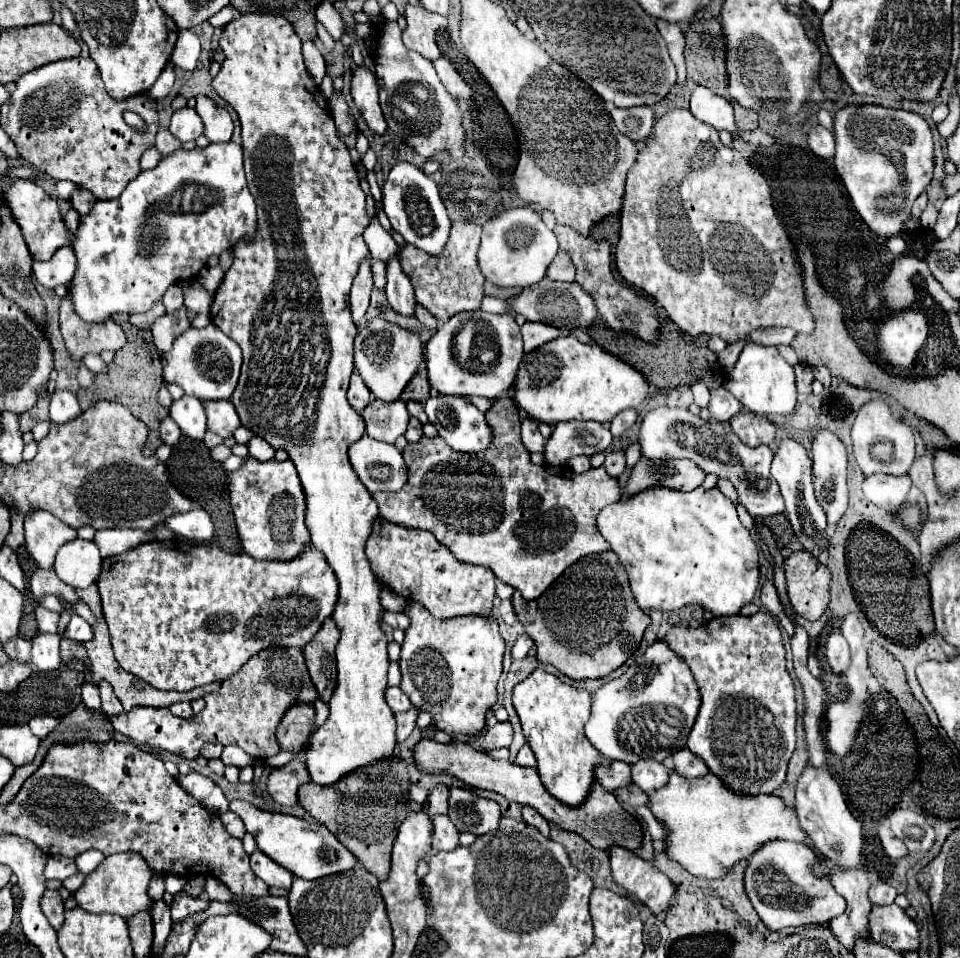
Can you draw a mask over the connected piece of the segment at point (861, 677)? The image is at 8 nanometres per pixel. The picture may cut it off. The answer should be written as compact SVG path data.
M849 613L843 623L841 623L841 631L845 635L845 639L849 641L849 647L851 647L851 667L849 671L845 673L845 683L849 687L849 697L845 701L835 701L827 707L827 721L829 721L829 729L827 729L827 735L825 735L825 741L827 741L827 747L835 753L835 755L845 755L851 751L853 747L853 739L855 739L855 733L857 733L857 727L859 723L865 719L865 713L867 713L867 703L869 703L869 691L867 691L867 683L865 679L869 677L869 669L867 669L867 649L863 645L863 625L861 621L857 619L855 613Z

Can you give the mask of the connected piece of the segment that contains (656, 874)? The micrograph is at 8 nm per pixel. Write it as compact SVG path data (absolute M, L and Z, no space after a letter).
M611 847L611 873L635 903L649 907L655 915L669 911L675 897L675 883L663 875L651 861L643 861L633 851Z

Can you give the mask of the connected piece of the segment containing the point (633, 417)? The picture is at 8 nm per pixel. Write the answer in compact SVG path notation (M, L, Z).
M625 409L623 413L615 415L615 419L611 421L611 433L613 433L613 437L623 435L637 421L637 417L639 417L639 413L635 409Z

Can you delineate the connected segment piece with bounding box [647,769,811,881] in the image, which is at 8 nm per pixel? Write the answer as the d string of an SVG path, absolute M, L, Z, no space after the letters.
M671 769L667 785L655 789L649 793L647 807L653 811L653 815L667 827L669 835L665 841L665 853L671 861L677 861L685 871L689 871L693 877L699 879L719 879L731 871L731 867L741 861L749 859L763 843L769 839L785 839L785 841L797 841L811 847L811 841L807 835L803 835L803 829L799 827L799 819L795 815L793 807L787 807L781 797L777 795L735 795L729 787L723 787L723 781L715 773L707 773L703 779L681 779L681 775Z

